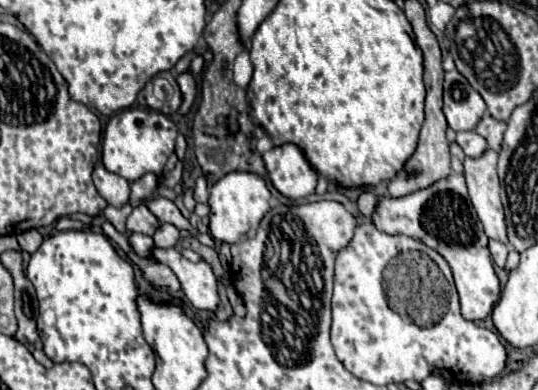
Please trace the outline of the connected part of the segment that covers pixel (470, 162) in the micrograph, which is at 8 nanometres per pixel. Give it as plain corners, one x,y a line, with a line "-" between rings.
485,150
479,158
465,158
465,178
469,198
485,228
485,234
493,240
507,242
503,204
499,196
497,158
497,152
491,150

